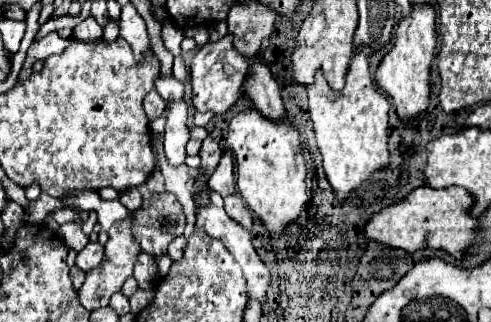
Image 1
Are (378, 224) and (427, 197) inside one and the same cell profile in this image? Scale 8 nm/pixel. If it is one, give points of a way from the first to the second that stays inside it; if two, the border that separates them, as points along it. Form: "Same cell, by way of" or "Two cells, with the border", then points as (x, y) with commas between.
Same cell, by way of (397, 211), (427, 200)

